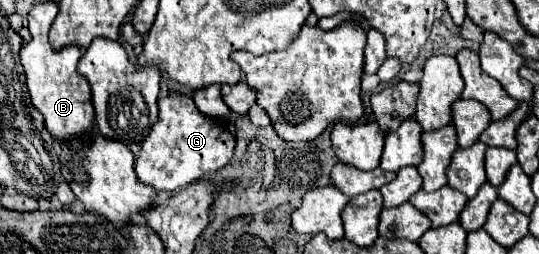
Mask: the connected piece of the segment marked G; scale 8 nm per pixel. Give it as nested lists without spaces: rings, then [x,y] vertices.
[[[171,92],[167,98],[159,98],[159,120],[141,144],[135,172],[143,184],[161,192],[175,192],[229,164],[233,150],[235,136],[223,124],[203,116],[189,96]]]

